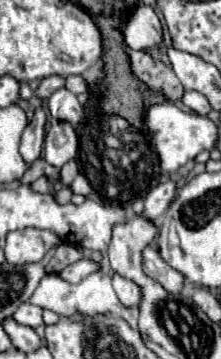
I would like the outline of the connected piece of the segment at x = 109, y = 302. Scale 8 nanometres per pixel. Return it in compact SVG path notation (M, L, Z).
M94 272L90 276L86 276L82 282L78 284L70 284L66 280L62 280L58 274L46 274L38 288L34 290L34 294L28 298L30 304L36 304L40 308L48 308L60 316L74 316L74 314L84 314L84 316L94 316L94 314L110 314L110 316L122 316L132 328L138 326L138 308L124 308L112 288L112 280L102 274L102 272Z

